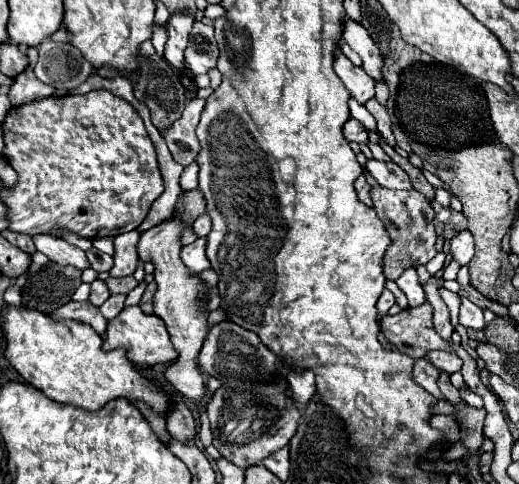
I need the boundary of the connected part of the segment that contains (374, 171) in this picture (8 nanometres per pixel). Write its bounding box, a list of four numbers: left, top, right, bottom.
[366,159,412,189]

